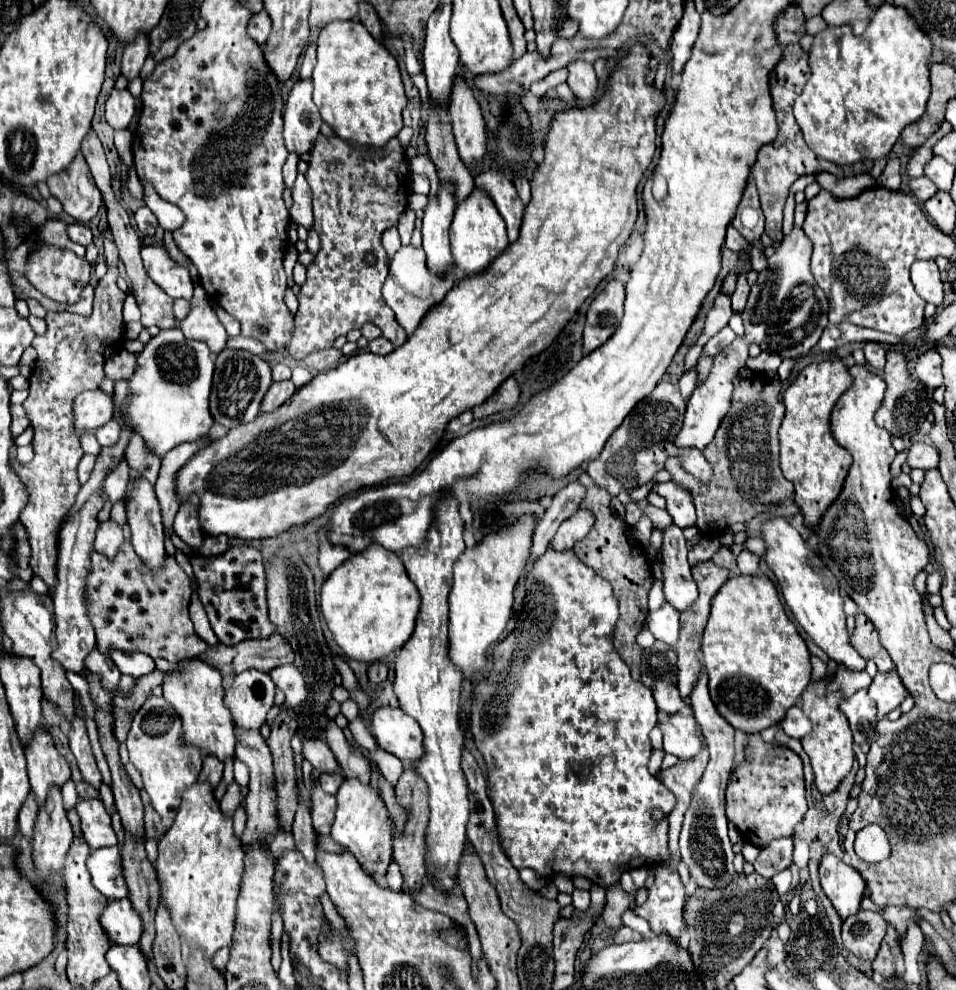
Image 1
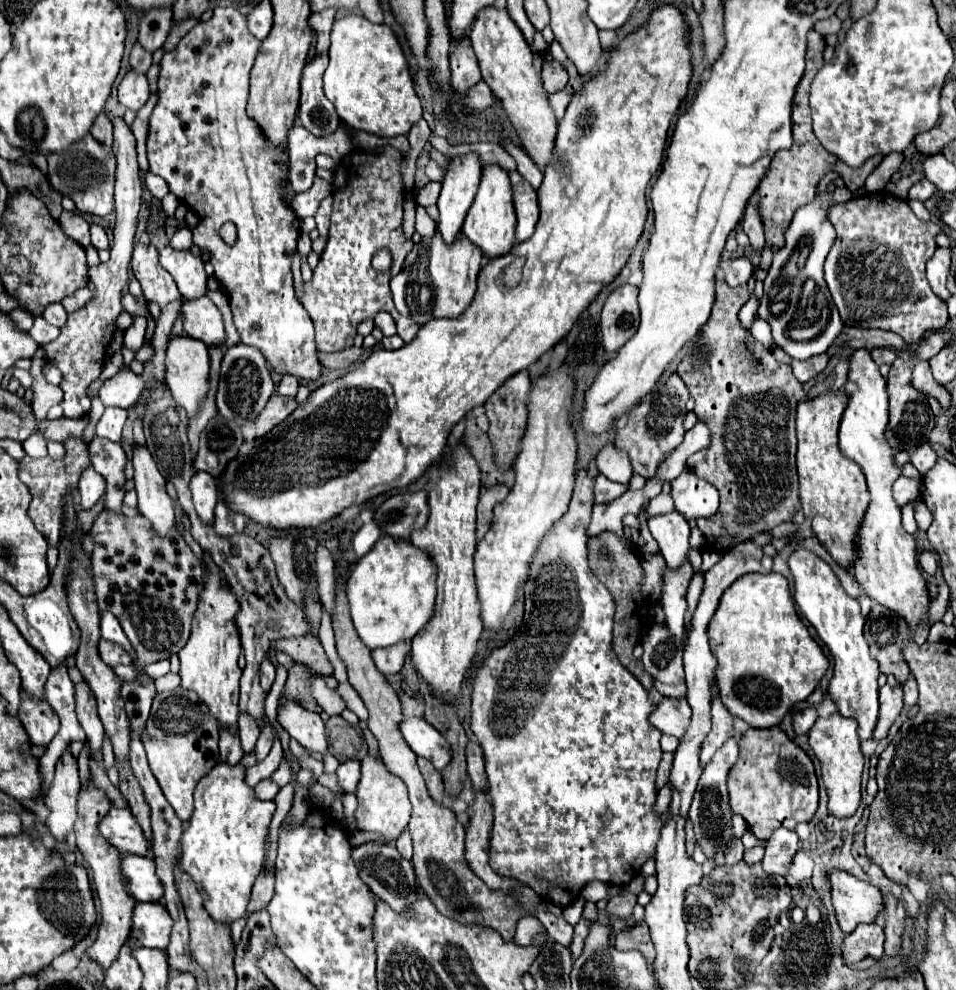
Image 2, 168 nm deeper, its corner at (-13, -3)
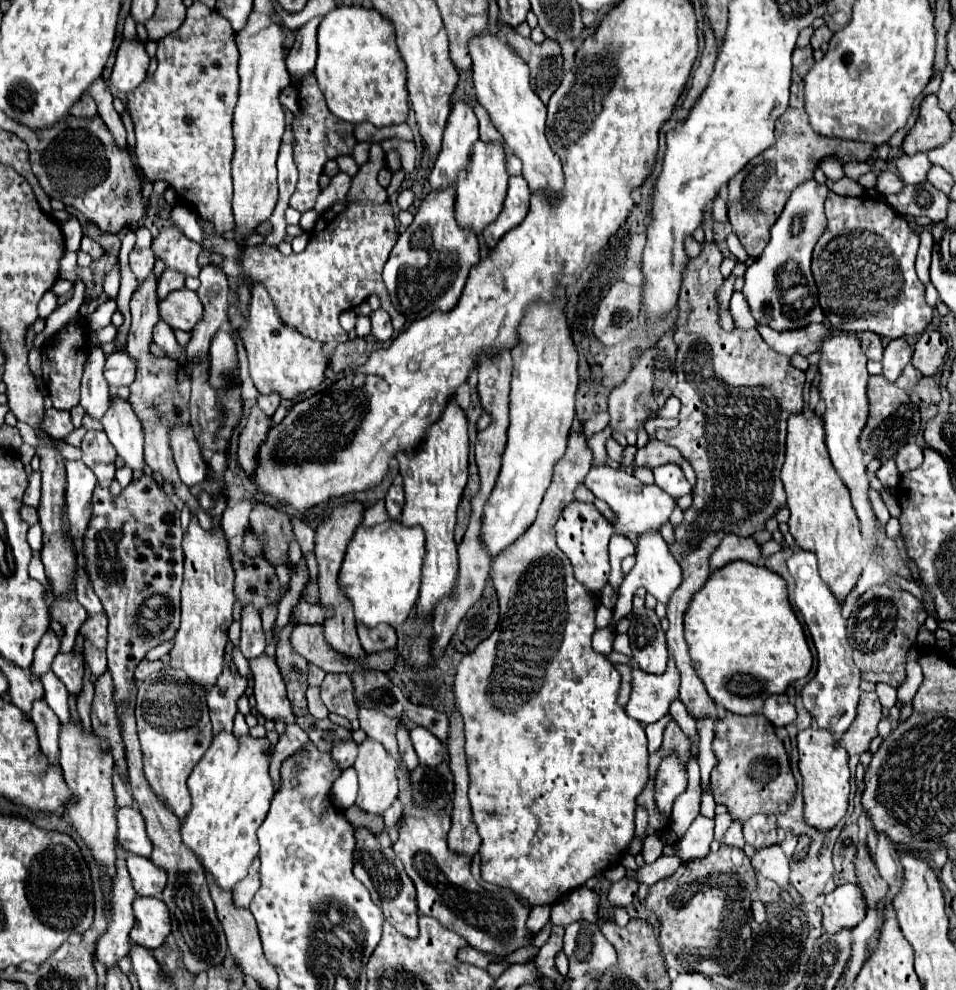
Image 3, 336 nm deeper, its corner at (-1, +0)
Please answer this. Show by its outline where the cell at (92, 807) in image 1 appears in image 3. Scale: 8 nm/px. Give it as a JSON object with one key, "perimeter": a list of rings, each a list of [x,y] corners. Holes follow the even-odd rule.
{"perimeter":[[[120,807],[116,811],[116,821],[118,821],[118,845],[122,845],[124,851],[150,857],[152,847],[140,811],[132,807]]]}

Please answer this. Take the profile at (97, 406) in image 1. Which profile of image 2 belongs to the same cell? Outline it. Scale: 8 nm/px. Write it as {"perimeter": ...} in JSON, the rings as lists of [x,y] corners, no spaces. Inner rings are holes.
{"perimeter":[[[130,368],[120,370],[116,376],[108,378],[100,390],[100,398],[104,406],[118,406],[118,408],[130,408],[138,402],[140,394],[144,390],[142,376],[134,374]]]}

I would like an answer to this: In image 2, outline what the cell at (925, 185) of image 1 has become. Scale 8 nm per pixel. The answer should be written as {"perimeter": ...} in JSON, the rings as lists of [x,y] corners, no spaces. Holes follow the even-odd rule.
{"perimeter":[[[920,180],[920,182],[916,182],[910,190],[908,190],[908,196],[906,196],[906,200],[926,200],[926,198],[930,198],[930,194],[934,194],[934,190],[936,190],[936,186],[930,186],[930,182],[926,182],[926,180]]]}

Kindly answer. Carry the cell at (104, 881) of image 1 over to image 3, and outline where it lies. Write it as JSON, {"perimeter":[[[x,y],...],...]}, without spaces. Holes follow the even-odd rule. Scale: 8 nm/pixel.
{"perimeter":[[[128,855],[126,863],[134,891],[142,897],[160,897],[162,889],[166,887],[166,873],[150,859],[140,855]]]}

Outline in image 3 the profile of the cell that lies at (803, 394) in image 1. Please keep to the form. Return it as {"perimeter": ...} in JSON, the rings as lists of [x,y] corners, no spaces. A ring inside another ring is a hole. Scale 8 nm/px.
{"perimeter":[[[796,413],[788,417],[786,461],[780,475],[788,495],[790,533],[800,549],[812,551],[818,557],[820,577],[828,583],[832,593],[842,603],[844,597],[852,591],[858,573],[862,571],[862,557],[866,549],[860,535],[860,523],[850,499],[850,491],[846,491],[844,483],[838,479],[834,465],[828,457],[824,445],[822,417],[806,413]]]}

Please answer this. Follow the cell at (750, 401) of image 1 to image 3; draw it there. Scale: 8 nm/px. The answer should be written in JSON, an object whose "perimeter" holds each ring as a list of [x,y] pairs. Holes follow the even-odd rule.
{"perimeter":[[[710,211],[706,213],[704,219],[704,231],[706,231],[706,241],[700,257],[690,259],[686,267],[686,277],[682,281],[682,291],[678,299],[678,323],[676,323],[676,333],[674,333],[674,343],[678,347],[676,351],[676,375],[678,375],[678,385],[672,391],[680,403],[680,425],[672,431],[668,429],[658,429],[656,437],[672,447],[676,447],[682,457],[692,465],[696,471],[696,485],[694,485],[694,501],[690,509],[684,513],[684,521],[676,527],[676,543],[670,545],[672,555],[678,559],[684,571],[682,585],[678,591],[672,595],[668,603],[668,621],[670,629],[666,631],[666,643],[668,649],[672,651],[676,659],[676,667],[682,677],[680,685],[680,701],[686,705],[690,715],[696,721],[702,721],[706,717],[714,717],[718,721],[718,711],[716,703],[710,699],[706,693],[706,687],[698,673],[694,671],[690,653],[688,653],[688,643],[684,639],[684,615],[686,609],[692,601],[692,597],[702,589],[706,579],[710,577],[708,569],[708,559],[712,551],[720,545],[720,541],[734,533],[738,537],[750,537],[758,529],[764,529],[764,523],[776,515],[778,509],[786,505],[786,493],[784,485],[780,479],[780,467],[784,463],[784,443],[786,443],[786,419],[790,413],[802,411],[802,387],[804,387],[804,373],[794,369],[788,363],[786,355],[776,353],[770,349],[764,339],[758,335],[758,331],[724,331],[718,321],[718,289],[724,285],[724,277],[720,273],[720,261],[722,253],[718,245],[712,241],[712,215]]]}

